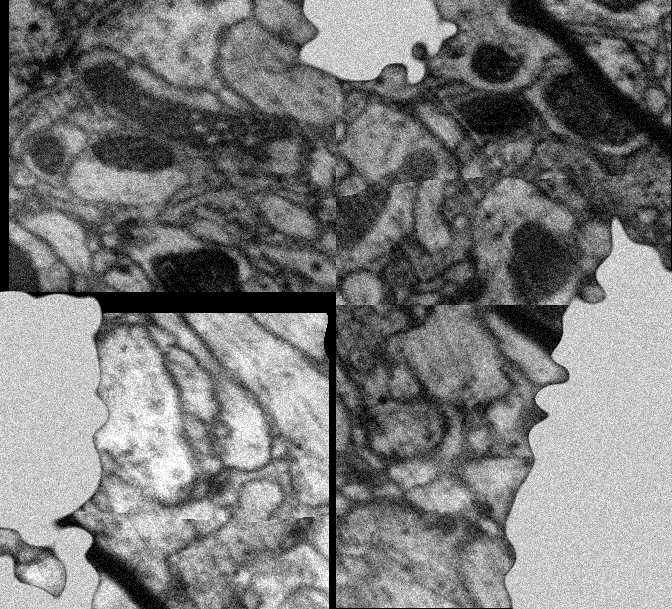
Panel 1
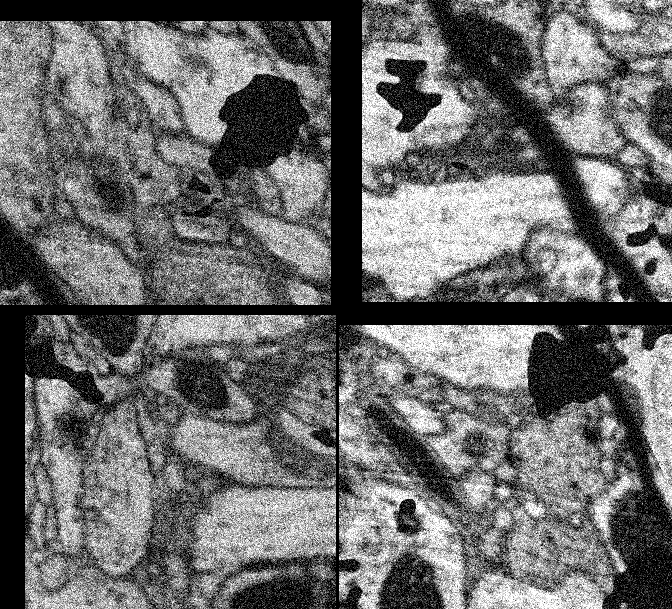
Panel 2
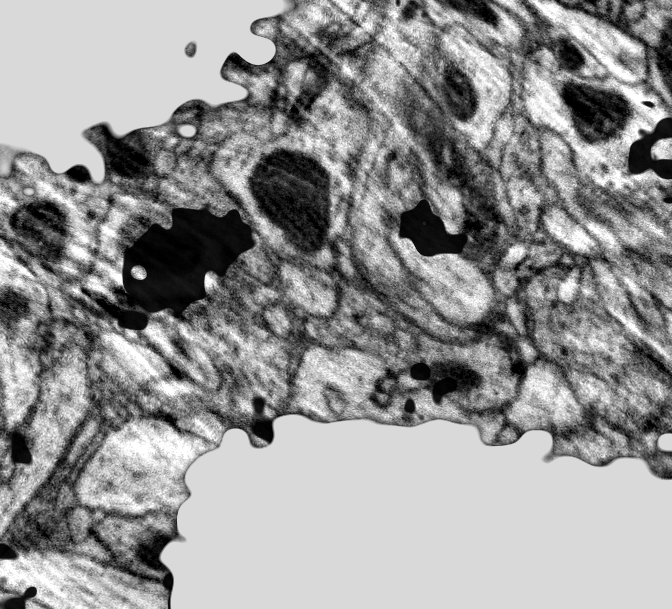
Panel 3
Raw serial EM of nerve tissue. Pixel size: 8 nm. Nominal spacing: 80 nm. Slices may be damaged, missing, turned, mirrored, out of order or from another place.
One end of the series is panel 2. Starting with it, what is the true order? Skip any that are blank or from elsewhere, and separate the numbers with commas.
2, 3, 1

